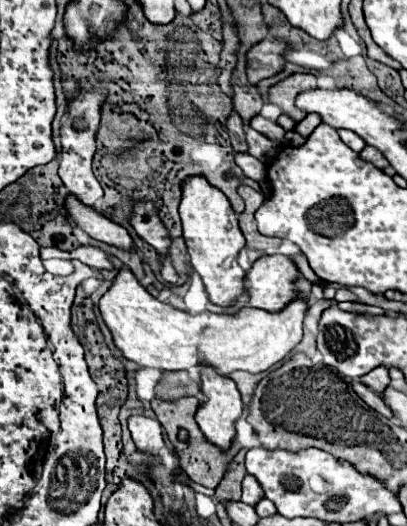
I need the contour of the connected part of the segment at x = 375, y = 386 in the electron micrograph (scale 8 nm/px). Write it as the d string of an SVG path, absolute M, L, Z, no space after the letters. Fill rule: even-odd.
M376 366L376 370L370 370L370 372L364 374L360 380L362 380L366 386L370 386L374 392L378 392L378 394L382 394L384 388L390 384L390 376L388 376L386 366Z

